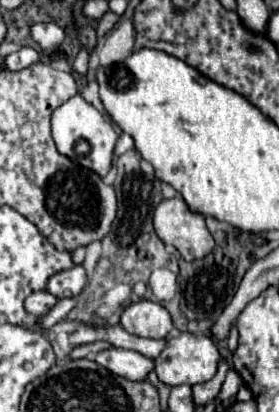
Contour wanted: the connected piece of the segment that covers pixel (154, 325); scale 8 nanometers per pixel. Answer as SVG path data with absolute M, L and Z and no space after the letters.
M151 300L129 304L121 314L121 326L141 338L165 338L173 330L173 322L165 306Z

